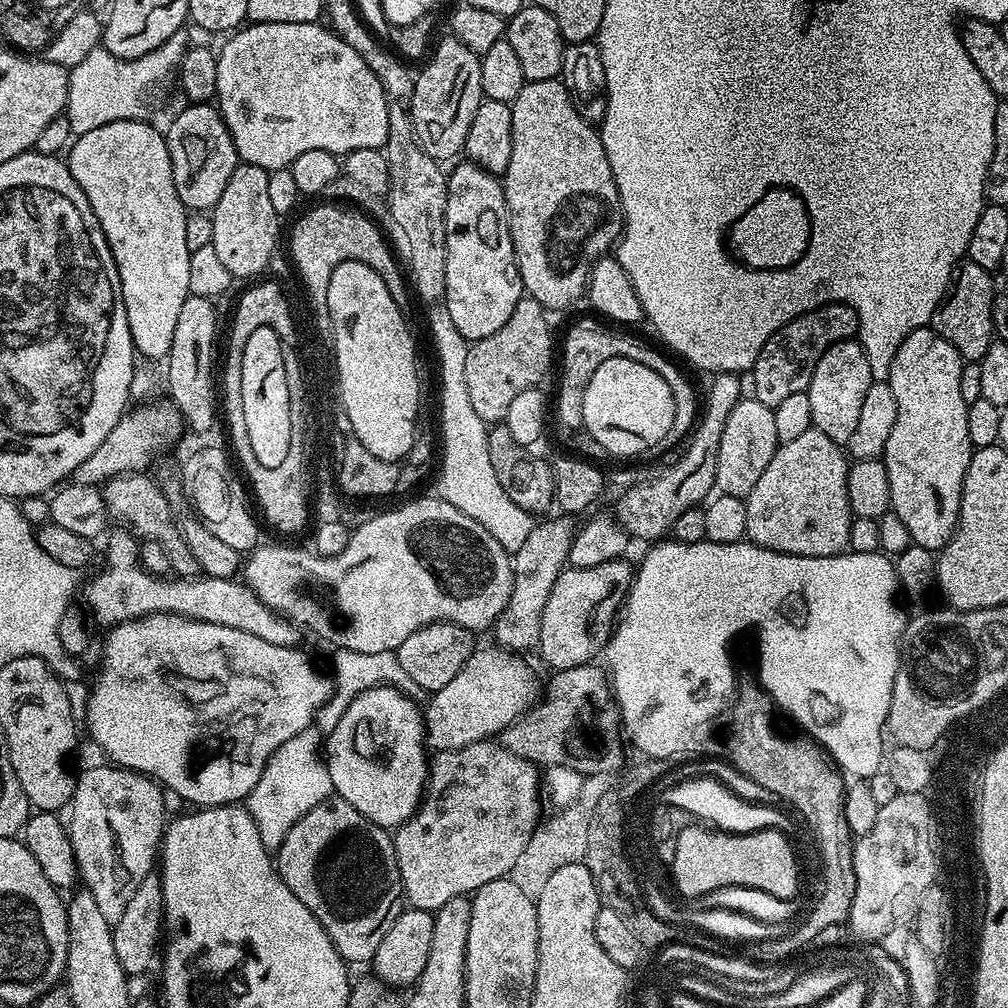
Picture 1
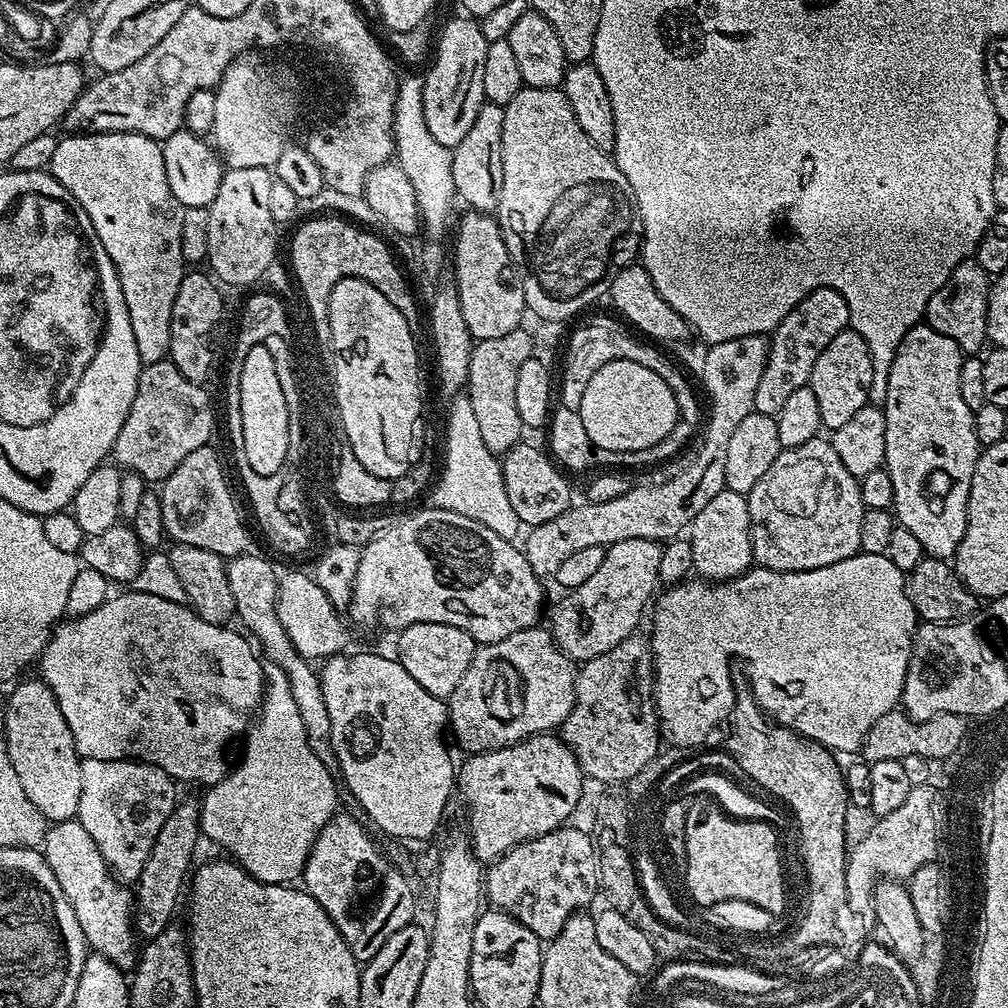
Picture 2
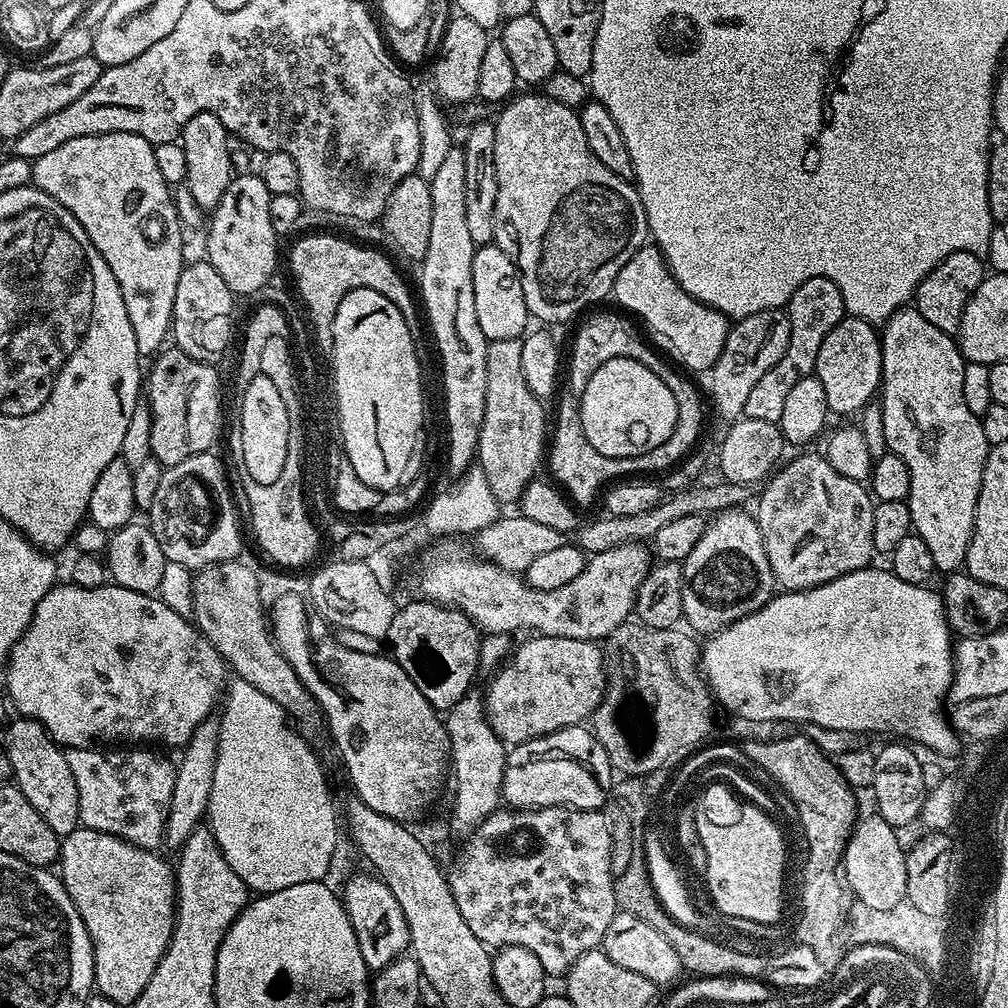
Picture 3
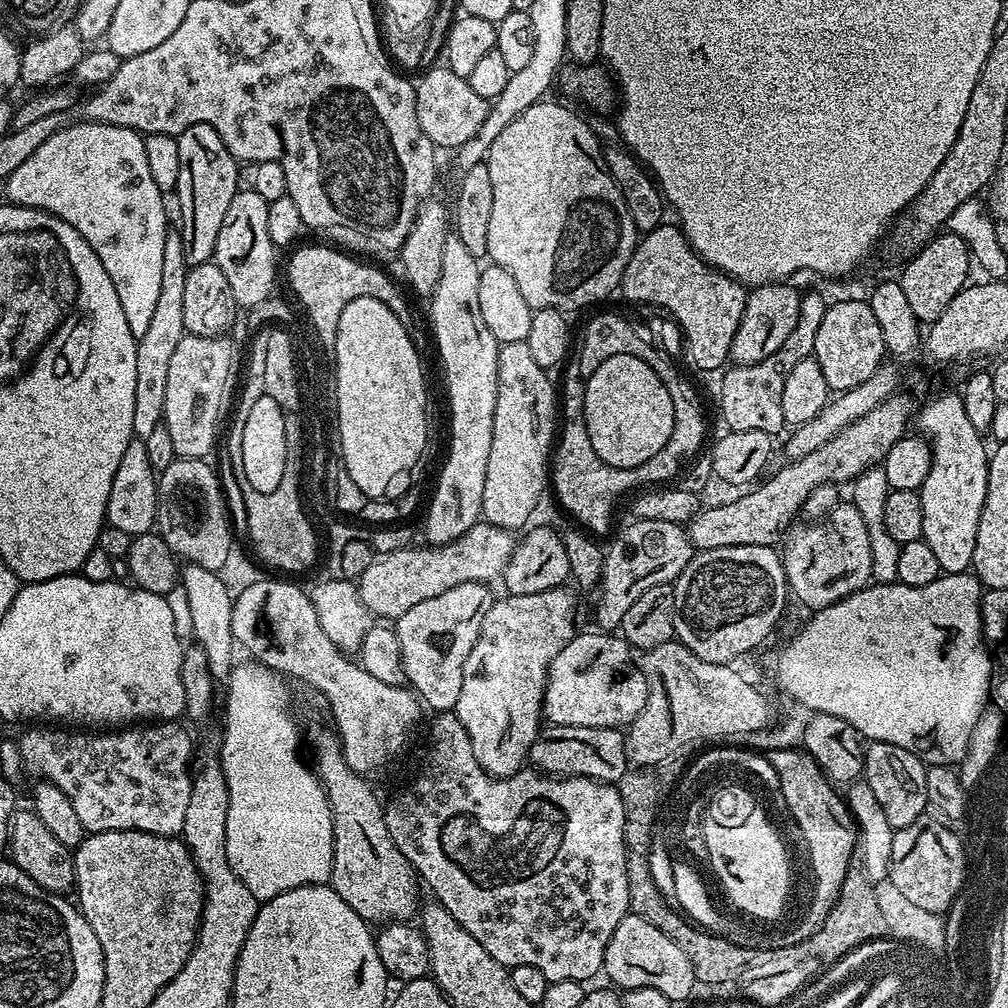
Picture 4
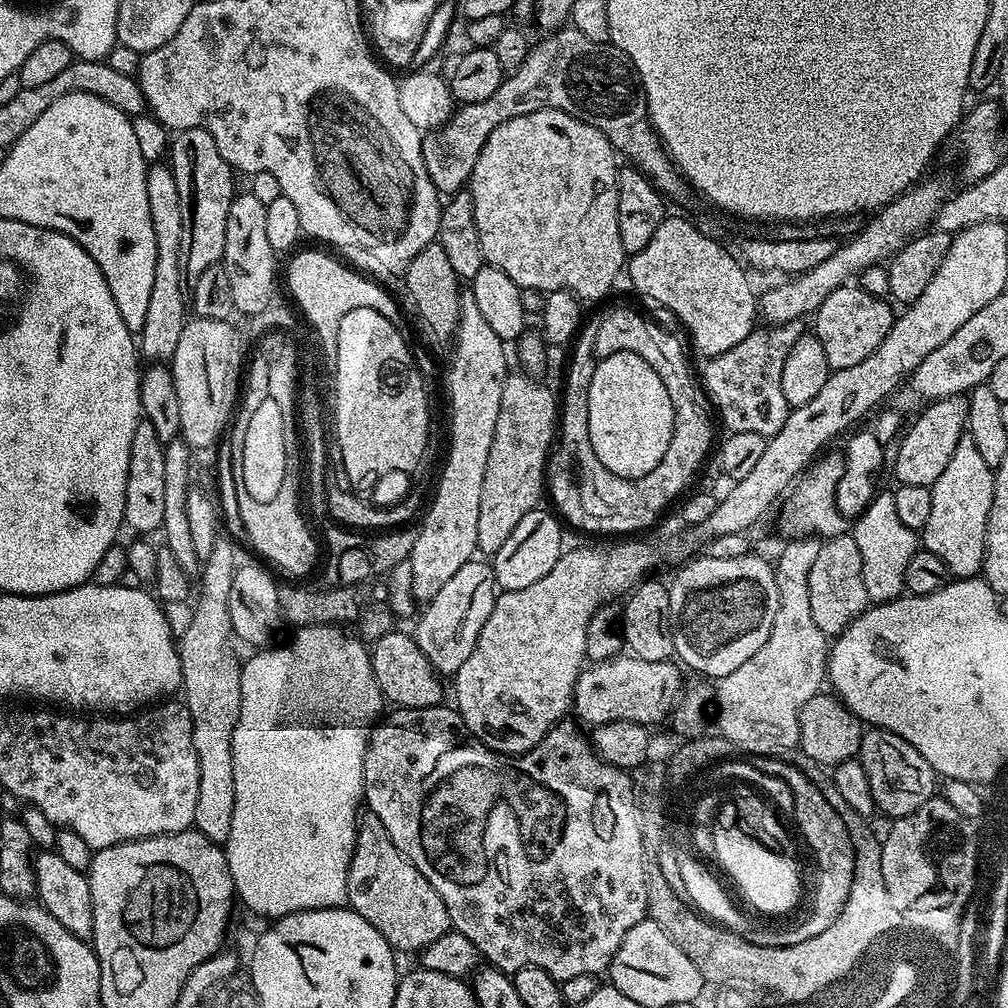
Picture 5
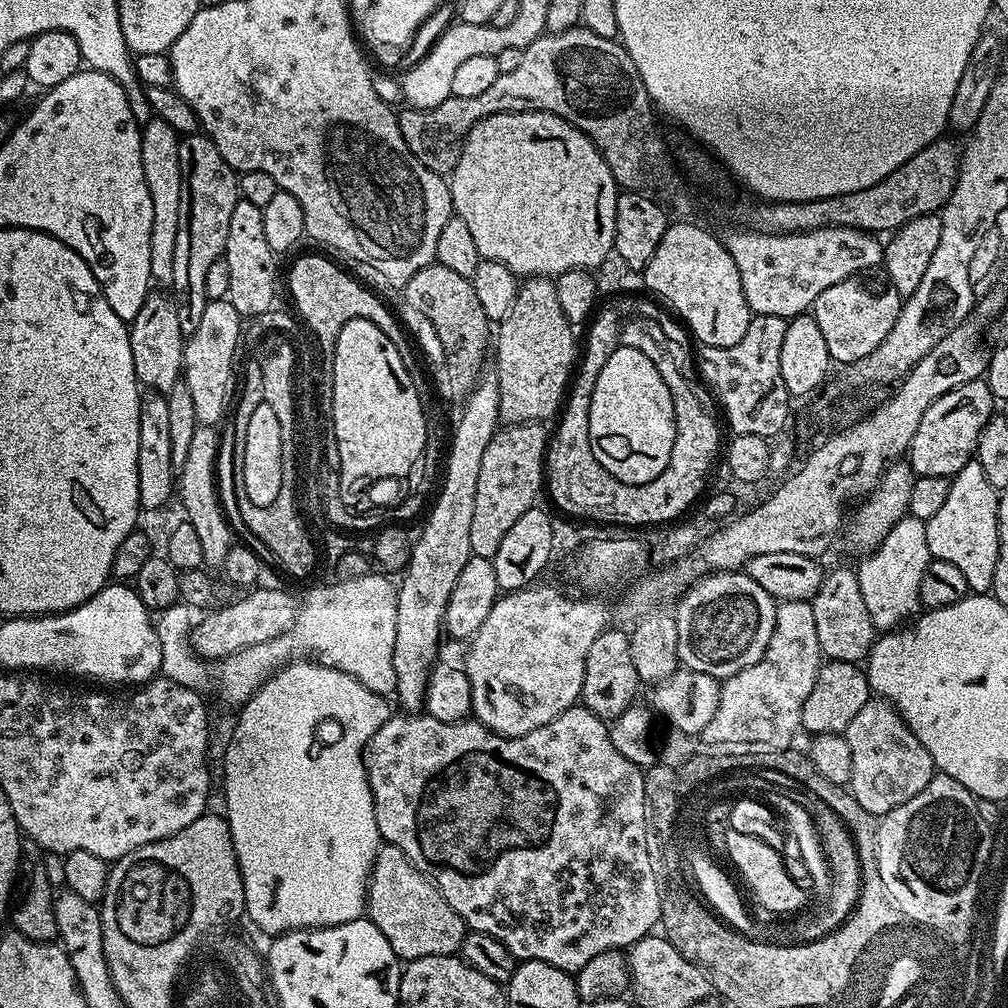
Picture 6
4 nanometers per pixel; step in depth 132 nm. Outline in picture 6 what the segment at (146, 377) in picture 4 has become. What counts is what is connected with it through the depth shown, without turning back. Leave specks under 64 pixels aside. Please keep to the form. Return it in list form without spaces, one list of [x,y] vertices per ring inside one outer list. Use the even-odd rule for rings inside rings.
[[[153,117],[141,129],[143,173],[153,203],[153,221],[150,226],[150,274],[158,285],[171,285],[174,278],[174,243],[178,232],[178,214],[181,206],[180,136],[166,122]]]

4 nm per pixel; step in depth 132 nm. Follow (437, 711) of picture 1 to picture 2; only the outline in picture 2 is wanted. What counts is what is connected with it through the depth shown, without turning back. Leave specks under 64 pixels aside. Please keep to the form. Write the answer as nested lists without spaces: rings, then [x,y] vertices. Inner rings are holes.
[[[544,626],[527,628],[510,634],[510,638],[502,638],[502,642],[477,647],[470,666],[466,666],[465,674],[455,687],[454,694],[448,697],[451,733],[454,732],[459,744],[468,754],[505,748],[519,740],[551,733],[563,725],[564,719],[574,706],[577,675],[573,661],[557,646],[551,631]]]

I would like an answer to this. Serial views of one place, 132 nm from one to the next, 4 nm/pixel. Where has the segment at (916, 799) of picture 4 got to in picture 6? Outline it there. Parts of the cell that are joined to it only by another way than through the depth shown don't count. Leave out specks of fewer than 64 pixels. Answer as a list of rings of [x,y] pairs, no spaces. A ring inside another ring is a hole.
[[[869,698],[866,706],[854,714],[850,726],[842,735],[848,739],[850,746],[851,794],[876,817],[902,806],[902,802],[910,802],[910,798],[914,798],[914,794],[918,794],[918,790],[922,790],[934,775],[934,765],[926,746],[918,742],[904,719],[883,698]]]

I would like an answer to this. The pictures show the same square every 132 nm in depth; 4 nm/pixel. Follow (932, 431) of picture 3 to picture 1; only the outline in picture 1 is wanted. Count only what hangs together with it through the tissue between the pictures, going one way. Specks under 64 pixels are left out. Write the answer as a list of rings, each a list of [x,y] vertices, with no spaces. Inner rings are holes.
[[[930,326],[919,328],[914,330],[914,334],[910,334],[910,338],[906,338],[906,342],[902,342],[902,346],[898,346],[898,354],[894,354],[894,366],[890,366],[890,374],[886,381],[890,390],[894,390],[894,402],[898,402],[898,418],[894,418],[894,430],[890,430],[890,439],[886,441],[882,457],[886,466],[886,474],[890,478],[891,511],[896,512],[898,518],[902,518],[906,530],[910,530],[910,538],[913,544],[933,550],[939,550],[948,543],[952,533],[956,530],[956,523],[960,521],[962,482],[966,478],[966,470],[970,466],[970,458],[974,451],[970,442],[970,430],[966,430],[966,414],[969,404],[962,398],[962,370],[964,365],[965,361],[961,360],[958,350],[954,350],[954,346],[950,346],[950,342],[946,342],[946,338],[939,336]]]

